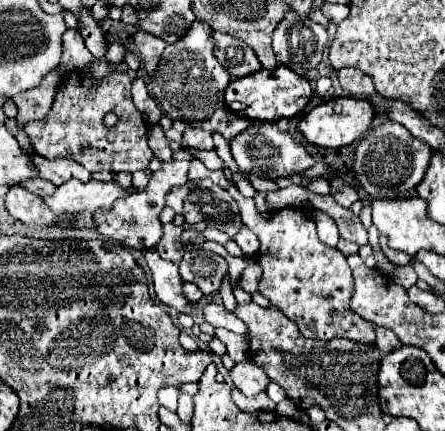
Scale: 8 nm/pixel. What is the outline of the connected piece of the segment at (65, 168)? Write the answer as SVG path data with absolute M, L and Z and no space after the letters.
M23 131L17 135L17 141L19 141L19 145L21 145L25 151L29 151L29 161L33 161L33 169L37 169L37 175L39 175L41 179L47 179L47 181L51 181L53 185L61 185L61 183L69 181L71 177L81 179L81 181L89 181L89 179L91 179L91 173L85 171L81 165L77 165L77 163L71 161L71 159L49 161L49 159L45 159L45 157L37 155L35 149L31 147L29 137L27 137Z

